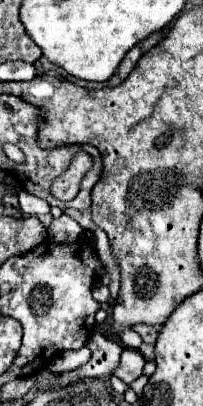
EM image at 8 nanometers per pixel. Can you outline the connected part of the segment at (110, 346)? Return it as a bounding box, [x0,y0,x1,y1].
[43,332,123,384]

